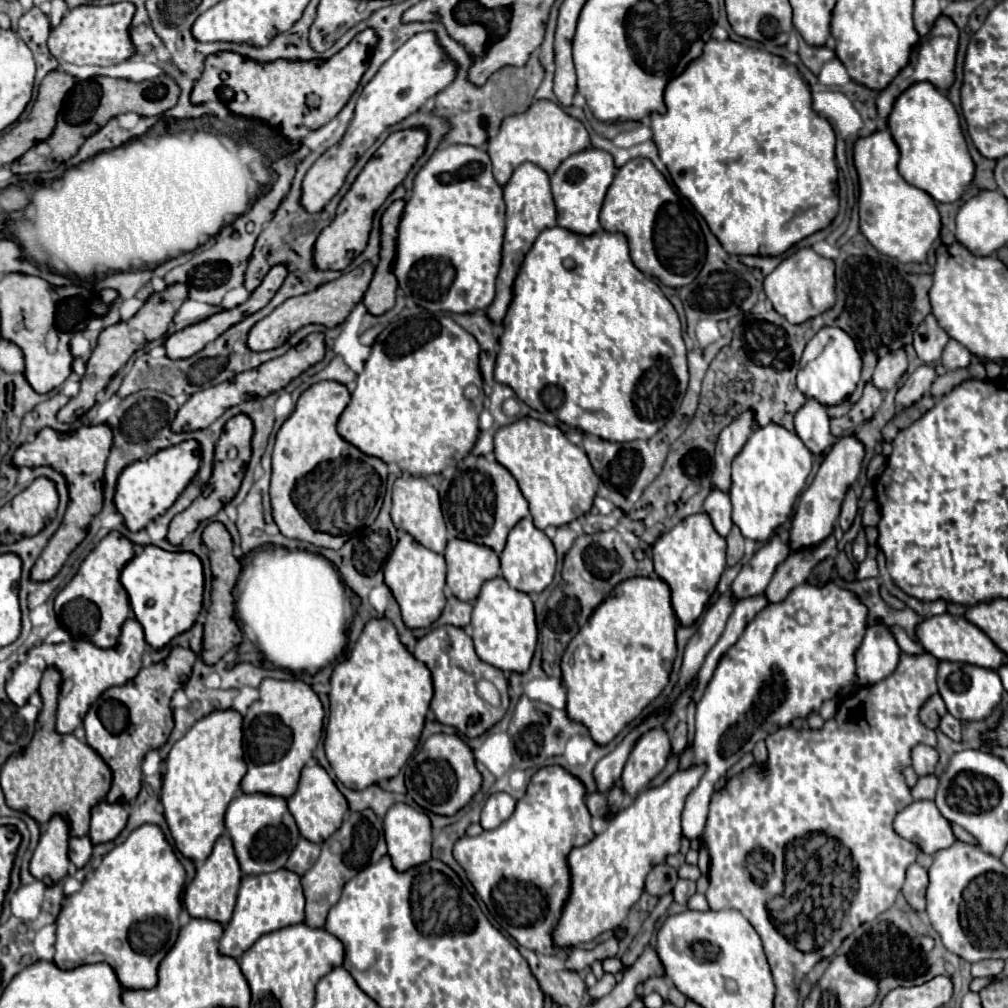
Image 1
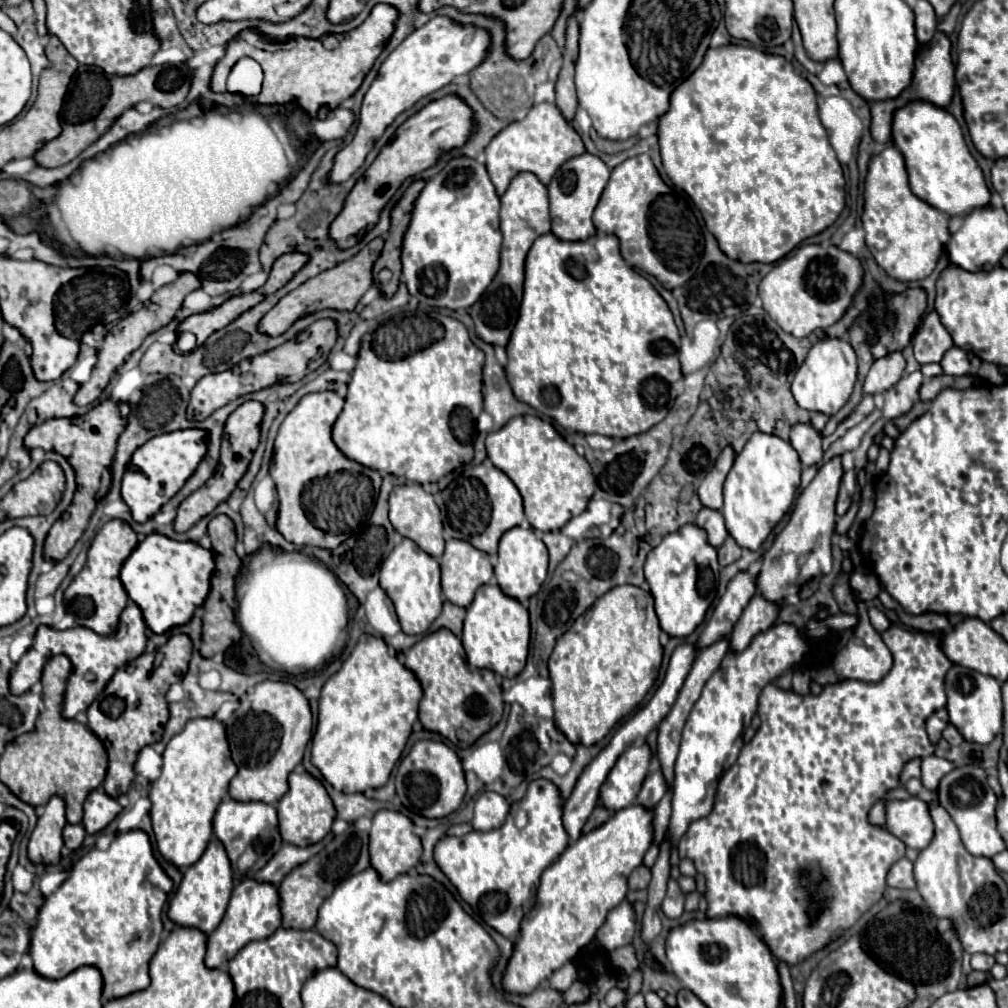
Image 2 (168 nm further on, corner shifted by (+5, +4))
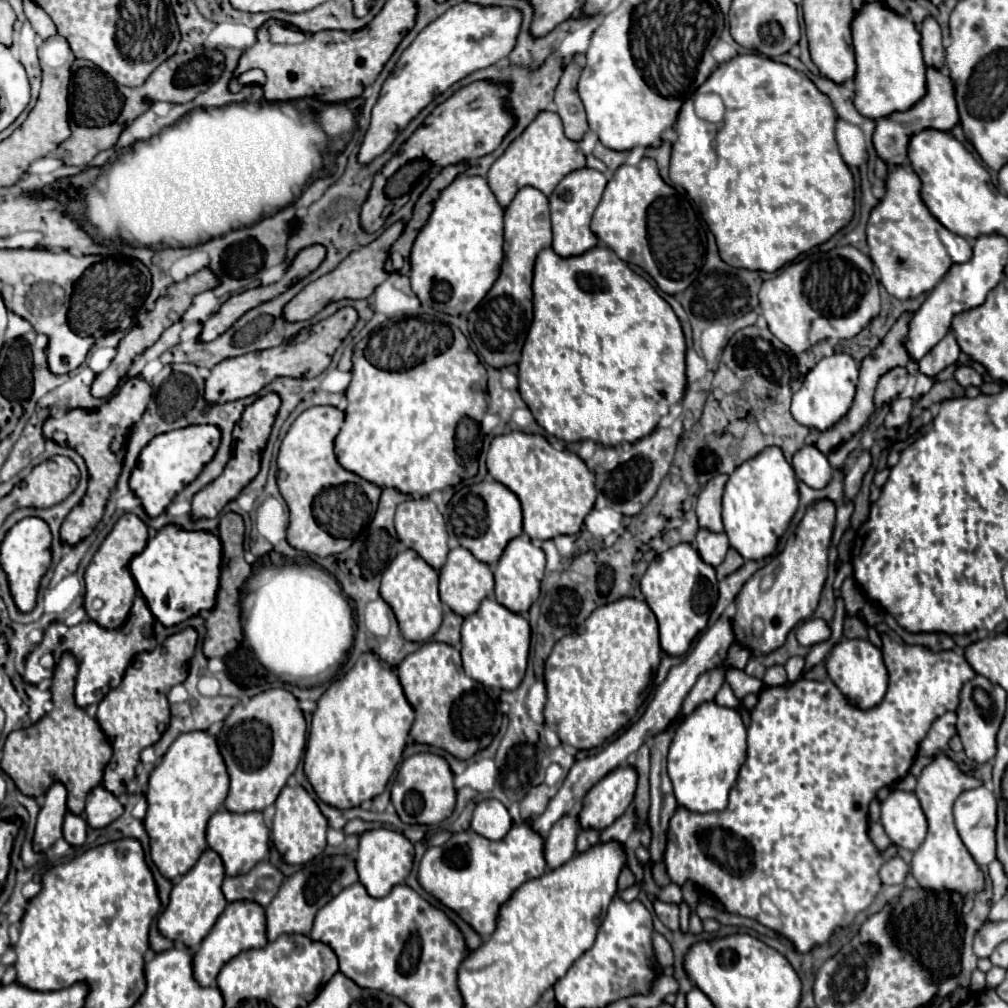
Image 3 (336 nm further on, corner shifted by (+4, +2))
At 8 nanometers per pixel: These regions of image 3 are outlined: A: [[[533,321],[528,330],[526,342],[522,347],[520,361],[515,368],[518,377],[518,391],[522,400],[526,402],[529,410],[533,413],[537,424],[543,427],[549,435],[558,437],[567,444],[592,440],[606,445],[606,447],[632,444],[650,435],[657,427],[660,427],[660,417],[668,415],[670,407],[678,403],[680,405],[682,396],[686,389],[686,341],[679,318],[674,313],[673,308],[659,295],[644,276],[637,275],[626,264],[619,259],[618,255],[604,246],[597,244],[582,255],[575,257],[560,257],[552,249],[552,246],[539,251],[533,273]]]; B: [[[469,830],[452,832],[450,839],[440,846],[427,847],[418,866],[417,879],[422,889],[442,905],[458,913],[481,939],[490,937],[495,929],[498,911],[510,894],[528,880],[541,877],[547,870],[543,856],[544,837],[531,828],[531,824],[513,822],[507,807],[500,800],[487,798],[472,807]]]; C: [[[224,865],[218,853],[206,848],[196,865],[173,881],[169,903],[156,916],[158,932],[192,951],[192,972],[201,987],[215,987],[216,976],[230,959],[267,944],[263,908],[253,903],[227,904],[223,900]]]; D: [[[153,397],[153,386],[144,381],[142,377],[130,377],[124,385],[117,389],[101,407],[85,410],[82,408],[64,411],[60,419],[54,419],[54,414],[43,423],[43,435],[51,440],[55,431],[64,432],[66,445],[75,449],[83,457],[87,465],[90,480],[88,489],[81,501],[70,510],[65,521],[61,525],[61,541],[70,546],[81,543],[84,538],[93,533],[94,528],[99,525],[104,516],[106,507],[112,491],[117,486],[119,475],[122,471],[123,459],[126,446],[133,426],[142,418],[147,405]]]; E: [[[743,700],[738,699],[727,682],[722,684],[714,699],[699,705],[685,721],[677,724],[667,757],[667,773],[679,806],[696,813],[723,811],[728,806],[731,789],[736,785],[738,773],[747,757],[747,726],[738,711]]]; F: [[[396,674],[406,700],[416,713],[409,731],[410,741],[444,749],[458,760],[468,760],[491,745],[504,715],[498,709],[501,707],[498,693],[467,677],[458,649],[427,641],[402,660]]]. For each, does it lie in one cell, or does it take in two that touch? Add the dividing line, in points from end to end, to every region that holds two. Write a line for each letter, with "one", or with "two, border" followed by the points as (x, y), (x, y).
A: one
B: two, border (513, 822), (509, 831), (500, 840), (490, 840), (473, 830), (469, 830)
C: two, border (227, 904), (201, 940), (198, 948), (192, 951)
D: one
E: two, border (713, 701), (722, 706), (738, 709)
F: one

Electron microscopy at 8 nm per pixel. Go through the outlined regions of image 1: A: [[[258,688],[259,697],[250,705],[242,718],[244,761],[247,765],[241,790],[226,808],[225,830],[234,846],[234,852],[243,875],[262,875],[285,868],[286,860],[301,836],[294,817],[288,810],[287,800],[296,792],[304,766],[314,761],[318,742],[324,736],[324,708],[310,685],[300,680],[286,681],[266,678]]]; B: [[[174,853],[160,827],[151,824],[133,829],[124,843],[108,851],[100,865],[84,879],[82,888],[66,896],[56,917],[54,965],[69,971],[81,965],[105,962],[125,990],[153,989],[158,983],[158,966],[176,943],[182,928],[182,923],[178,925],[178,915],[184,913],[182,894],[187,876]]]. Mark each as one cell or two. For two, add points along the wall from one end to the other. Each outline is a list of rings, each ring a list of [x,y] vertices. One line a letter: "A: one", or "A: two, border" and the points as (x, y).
A: two, border (240, 791), (272, 794), (281, 796), (286, 800)
B: one

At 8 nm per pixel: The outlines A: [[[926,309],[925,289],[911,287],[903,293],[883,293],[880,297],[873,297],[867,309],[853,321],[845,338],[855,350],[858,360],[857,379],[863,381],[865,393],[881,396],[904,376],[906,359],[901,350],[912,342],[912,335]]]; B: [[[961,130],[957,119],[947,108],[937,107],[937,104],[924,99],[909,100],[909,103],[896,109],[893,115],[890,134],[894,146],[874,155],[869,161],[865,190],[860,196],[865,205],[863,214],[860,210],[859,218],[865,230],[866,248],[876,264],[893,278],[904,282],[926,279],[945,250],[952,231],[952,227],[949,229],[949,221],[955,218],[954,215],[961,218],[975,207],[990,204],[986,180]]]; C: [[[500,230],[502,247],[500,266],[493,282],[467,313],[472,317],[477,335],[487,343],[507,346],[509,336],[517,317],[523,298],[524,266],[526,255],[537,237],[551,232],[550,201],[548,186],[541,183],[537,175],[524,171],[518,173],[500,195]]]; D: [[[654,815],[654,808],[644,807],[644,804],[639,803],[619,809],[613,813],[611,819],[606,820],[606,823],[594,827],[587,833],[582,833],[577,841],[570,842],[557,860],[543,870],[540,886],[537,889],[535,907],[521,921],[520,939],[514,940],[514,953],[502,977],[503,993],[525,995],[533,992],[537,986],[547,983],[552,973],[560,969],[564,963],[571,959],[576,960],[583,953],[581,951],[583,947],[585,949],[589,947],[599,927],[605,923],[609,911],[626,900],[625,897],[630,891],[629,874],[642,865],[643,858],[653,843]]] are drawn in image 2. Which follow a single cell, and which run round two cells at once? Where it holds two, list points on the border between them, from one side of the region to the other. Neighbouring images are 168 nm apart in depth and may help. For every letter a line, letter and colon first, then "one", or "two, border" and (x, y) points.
A: two, border (900, 351), (893, 350), (880, 356), (869, 367), (863, 382)
B: two, border (893, 147), (902, 154), (910, 190), (932, 206), (942, 210), (951, 218)
C: one
D: one

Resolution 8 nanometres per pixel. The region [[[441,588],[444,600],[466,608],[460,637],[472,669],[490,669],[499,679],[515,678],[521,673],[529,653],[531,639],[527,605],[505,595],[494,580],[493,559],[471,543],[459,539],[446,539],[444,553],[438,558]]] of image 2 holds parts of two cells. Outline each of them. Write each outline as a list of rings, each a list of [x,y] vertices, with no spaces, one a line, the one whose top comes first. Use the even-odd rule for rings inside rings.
[[[446,539],[444,553],[438,558],[438,563],[444,600],[459,607],[469,607],[469,604],[473,602],[477,588],[494,580],[494,564],[491,556],[473,547],[471,543],[459,539]]]
[[[493,581],[477,588],[473,602],[466,607],[460,637],[470,668],[490,669],[501,680],[515,678],[524,670],[529,653],[532,620],[527,608],[521,601],[505,595]]]

